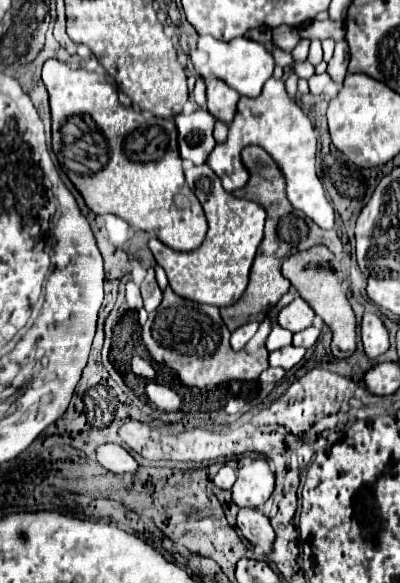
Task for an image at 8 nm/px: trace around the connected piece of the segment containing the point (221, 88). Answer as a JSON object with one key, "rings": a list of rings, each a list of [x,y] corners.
{"rings":[[[213,79],[207,83],[207,109],[215,119],[229,125],[233,121],[237,101],[239,101],[239,95],[235,95],[235,91],[227,87],[227,83],[219,79]]]}

